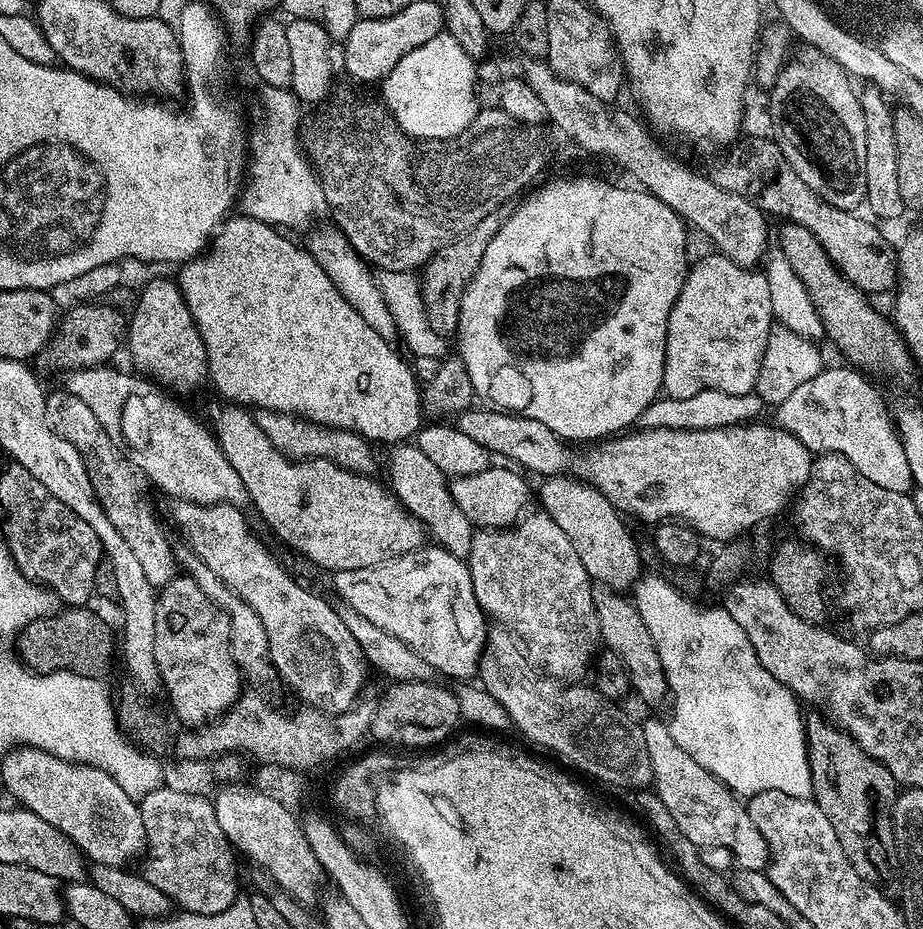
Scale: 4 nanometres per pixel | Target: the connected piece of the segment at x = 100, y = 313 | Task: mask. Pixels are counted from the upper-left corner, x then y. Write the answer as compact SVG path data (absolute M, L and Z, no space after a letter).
M80 302L69 307L68 312L59 317L58 327L47 348L42 353L45 360L52 368L75 370L77 368L99 368L107 365L108 360L116 351L121 351L126 340L126 316L116 308L104 304L99 308L96 302Z

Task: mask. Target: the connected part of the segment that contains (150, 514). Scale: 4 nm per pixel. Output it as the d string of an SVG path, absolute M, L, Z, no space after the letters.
M57 390L49 391L44 401L48 421L59 436L75 446L80 457L84 459L100 505L104 507L106 514L110 514L110 522L118 526L118 534L122 534L122 538L126 538L127 544L134 549L146 578L150 578L153 586L170 583L178 574L176 556L172 553L172 544L168 541L167 534L160 529L160 520L156 517L147 494L144 493L145 481L141 473L132 467L132 462L122 451L121 445L112 440L110 434L106 434L102 422L94 418L94 410L90 410L90 406L82 402L82 398L74 398L74 394Z

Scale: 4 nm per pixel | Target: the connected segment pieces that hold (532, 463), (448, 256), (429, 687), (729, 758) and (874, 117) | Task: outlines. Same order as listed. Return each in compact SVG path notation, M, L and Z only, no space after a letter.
M472 406L458 416L458 426L462 434L470 434L470 438L478 442L478 446L482 446L493 457L505 456L506 459L513 460L513 462L508 461L513 465L521 464L516 466L523 469L525 473L537 472L540 478L558 476L569 471L567 469L569 445L556 436L554 430L550 430L550 426L515 412L484 408Z
M489 218L478 222L474 230L446 246L438 255L432 257L422 269L422 285L424 291L425 308L428 311L429 322L432 327L443 334L455 333L456 323L460 320L460 304L464 301L468 286L472 282L472 276L478 270L482 262L482 256L486 254L486 248L490 246L490 240L499 230L501 221Z
M417 678L389 683L384 698L376 705L371 739L381 740L384 744L401 744L404 748L424 748L420 750L443 745L451 737L448 735L455 730L456 723L461 723L460 699L455 691L430 681Z
M647 576L634 585L634 603L642 622L646 622L646 630L650 630L650 638L658 650L660 672L672 691L670 727L674 740L707 772L741 797L750 798L762 790L782 790L782 794L794 794L794 798L811 797L806 720L803 715L800 717L797 697L758 662L746 630L730 618L723 606L699 612L678 589L671 588L664 580Z
M868 86L865 92L859 93L860 105L862 106L862 114L866 122L866 208L873 212L871 215L877 221L880 220L896 220L900 215L906 212L904 203L902 202L902 193L898 187L898 146L896 145L896 135L894 134L894 115L893 109L888 109L885 93L875 86Z

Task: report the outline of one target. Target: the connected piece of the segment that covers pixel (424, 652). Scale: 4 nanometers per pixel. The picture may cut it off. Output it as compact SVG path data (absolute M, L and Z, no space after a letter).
M425 546L378 566L337 572L334 580L337 594L351 611L406 642L433 673L441 672L456 680L477 675L480 656L490 639L490 624L475 600L471 575L463 559L442 547Z

